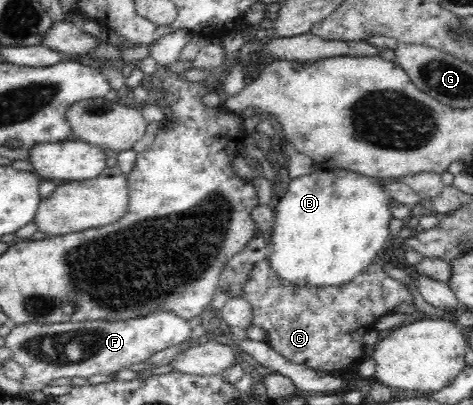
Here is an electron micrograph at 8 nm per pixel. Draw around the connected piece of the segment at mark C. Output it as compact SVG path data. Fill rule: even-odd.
M269 257L256 262L249 277L241 297L251 303L253 307L252 324L265 330L265 342L285 359L327 373L343 374L345 370L353 370L366 358L363 337L367 331L373 329L377 320L389 314L389 311L397 305L402 302L413 303L412 292L401 282L395 282L379 262L369 264L351 282L341 283L338 286L305 286L304 284L297 286L281 279L273 271Z

